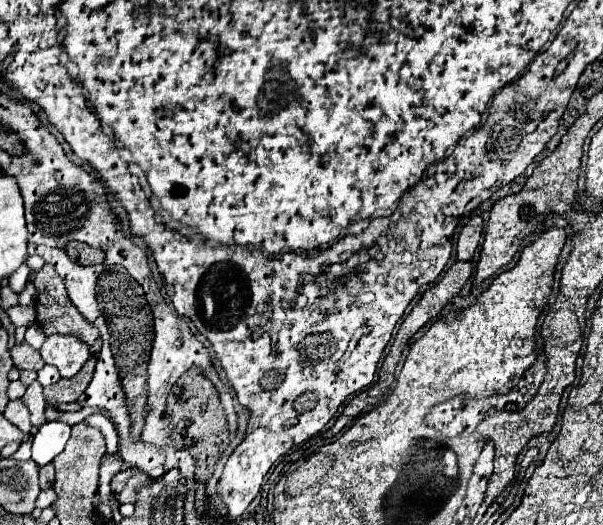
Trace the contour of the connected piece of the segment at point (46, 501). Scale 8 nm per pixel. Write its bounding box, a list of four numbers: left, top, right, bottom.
[36,488,57,509]

